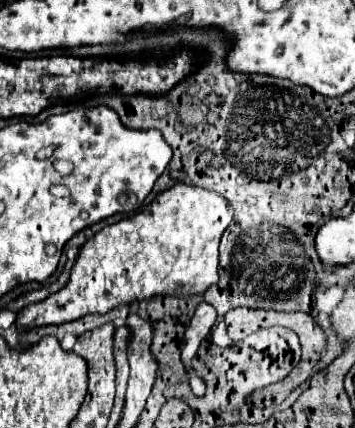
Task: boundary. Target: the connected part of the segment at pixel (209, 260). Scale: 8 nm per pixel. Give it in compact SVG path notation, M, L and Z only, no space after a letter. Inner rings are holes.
M177 183L161 191L149 209L107 225L93 235L81 247L69 283L55 295L19 311L17 327L31 329L49 323L67 323L161 293L205 293L219 281L219 241L231 221L233 209L223 195Z

